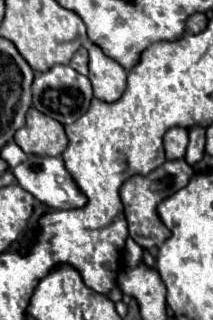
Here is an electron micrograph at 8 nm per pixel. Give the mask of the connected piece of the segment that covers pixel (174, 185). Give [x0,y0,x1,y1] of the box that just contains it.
[120,159,194,249]

